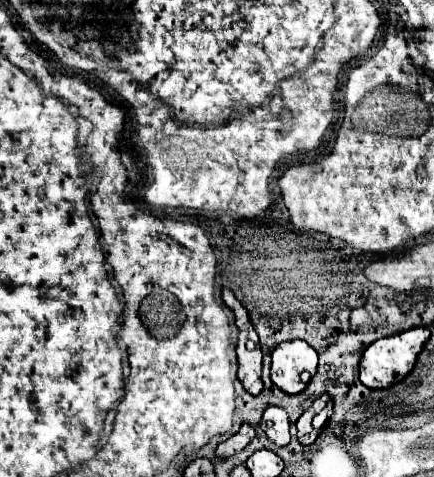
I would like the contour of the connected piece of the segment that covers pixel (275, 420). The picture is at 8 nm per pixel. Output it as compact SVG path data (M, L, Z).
M269 406L263 414L263 420L259 424L259 428L263 430L263 434L277 446L287 446L289 444L289 416L283 408L279 406Z

